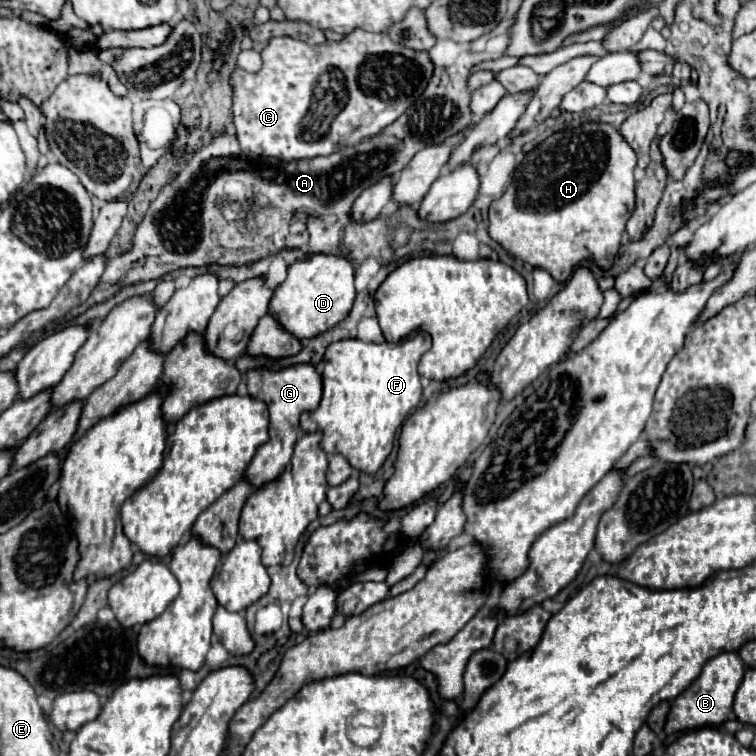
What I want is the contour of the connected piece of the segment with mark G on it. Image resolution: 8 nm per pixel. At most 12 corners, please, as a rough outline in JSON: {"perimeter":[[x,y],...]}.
{"perimeter":[[310,364],[250,370],[248,394],[266,402],[270,442],[244,480],[280,478],[298,440],[298,418],[316,410],[322,378]]}

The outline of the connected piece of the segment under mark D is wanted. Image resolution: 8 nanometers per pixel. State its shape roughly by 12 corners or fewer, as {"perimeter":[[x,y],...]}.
{"perimeter":[[310,254],[288,266],[268,312],[298,340],[352,310],[352,264]]}

